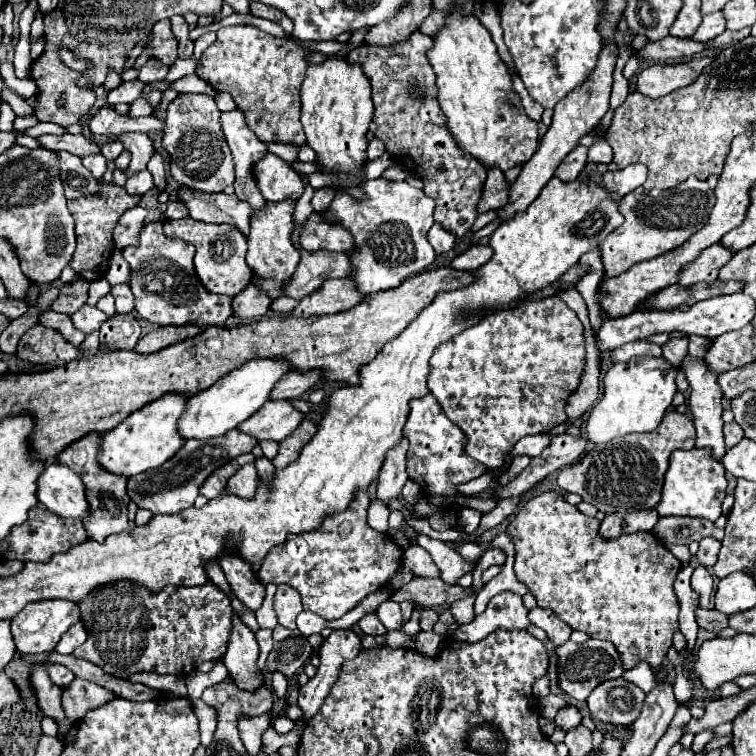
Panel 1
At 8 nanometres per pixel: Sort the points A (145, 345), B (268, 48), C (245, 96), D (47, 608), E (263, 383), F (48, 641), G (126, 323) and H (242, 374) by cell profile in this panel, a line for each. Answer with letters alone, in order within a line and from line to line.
A
B C
D F
E H
G

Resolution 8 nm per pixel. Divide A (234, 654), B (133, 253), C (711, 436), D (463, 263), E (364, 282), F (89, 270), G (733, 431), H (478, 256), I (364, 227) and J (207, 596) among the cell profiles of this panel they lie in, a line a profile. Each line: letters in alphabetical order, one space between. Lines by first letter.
A
B
C
D H
E I
F
G
J

